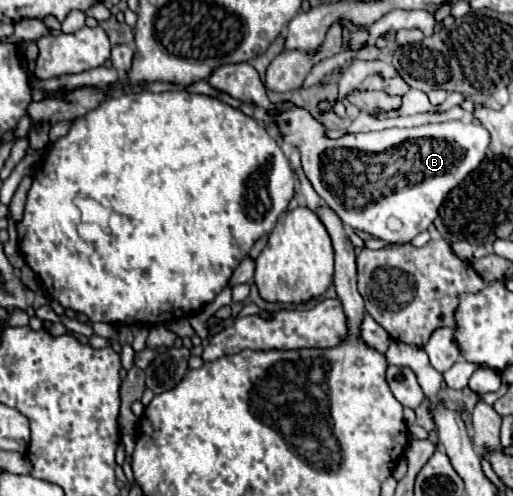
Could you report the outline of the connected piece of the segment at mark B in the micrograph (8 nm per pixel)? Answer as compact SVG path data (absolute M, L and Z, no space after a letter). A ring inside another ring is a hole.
M281 102L275 112L267 112L275 120L281 140L299 150L303 172L315 192L331 210L335 210L343 224L391 244L409 244L419 232L429 228L437 218L447 192L481 164L491 142L491 136L483 126L459 120L329 138L325 134L325 124L293 102ZM387 150L391 150L391 168L387 164L379 168L375 158L375 172L369 176L369 154ZM335 162L337 168L343 170L335 170Z

